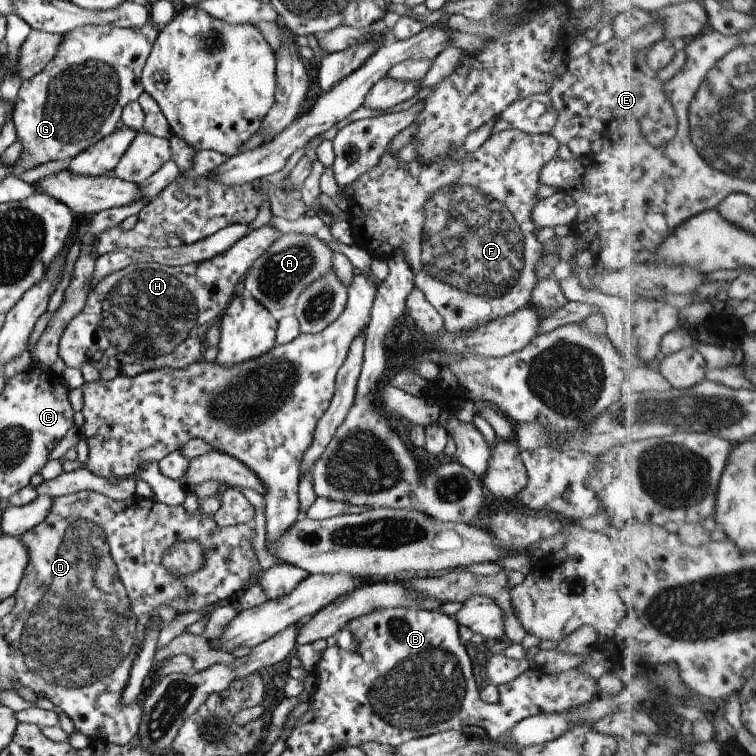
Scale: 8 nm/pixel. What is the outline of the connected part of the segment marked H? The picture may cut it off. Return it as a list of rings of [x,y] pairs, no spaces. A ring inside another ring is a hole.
[[[268,222],[266,226],[251,230],[247,236],[244,236],[241,240],[238,240],[232,248],[226,250],[219,256],[206,260],[203,264],[190,264],[183,266],[167,266],[160,265],[154,262],[152,263],[140,263],[130,264],[127,268],[106,276],[101,282],[98,282],[98,286],[91,290],[88,294],[86,305],[84,309],[64,328],[62,337],[59,341],[59,356],[65,363],[66,367],[80,369],[85,363],[90,363],[92,367],[98,370],[105,369],[107,367],[120,367],[125,364],[140,364],[144,372],[152,369],[160,368],[172,368],[172,369],[186,369],[190,364],[199,362],[204,354],[204,342],[200,342],[202,332],[206,329],[206,322],[211,322],[216,319],[216,316],[229,306],[229,302],[234,292],[234,286],[238,284],[238,281],[247,271],[254,265],[254,262],[264,253],[268,248],[272,247],[272,244],[279,238],[279,234],[282,234],[272,226],[272,222]]]

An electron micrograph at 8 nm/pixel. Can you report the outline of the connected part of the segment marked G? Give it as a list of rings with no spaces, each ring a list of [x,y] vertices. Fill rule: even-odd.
[[[148,22],[141,28],[121,28],[113,25],[87,25],[62,35],[62,41],[49,64],[33,78],[21,82],[16,103],[13,105],[11,122],[17,140],[22,145],[18,161],[11,172],[19,177],[27,170],[50,161],[67,160],[77,156],[113,134],[121,119],[123,109],[145,92],[141,77],[145,63],[152,51],[159,30]]]

